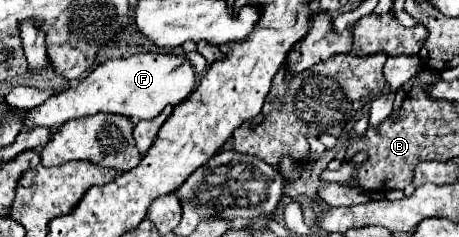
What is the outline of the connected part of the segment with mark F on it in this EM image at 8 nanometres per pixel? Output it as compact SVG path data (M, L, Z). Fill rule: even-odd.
M148 51L148 53L130 55L126 59L110 59L110 61L100 63L98 67L94 67L94 71L86 79L82 79L76 87L70 87L70 89L62 91L60 95L54 95L48 101L44 101L40 107L30 109L28 113L32 113L32 117L28 117L28 125L24 125L24 129L36 127L36 125L42 125L42 127L60 127L62 123L66 123L70 119L90 117L90 115L94 115L98 111L126 115L126 117L136 119L136 121L140 121L140 119L152 119L166 105L178 105L178 103L182 103L194 89L196 89L196 79L194 79L192 63L186 57L182 57L182 55Z

